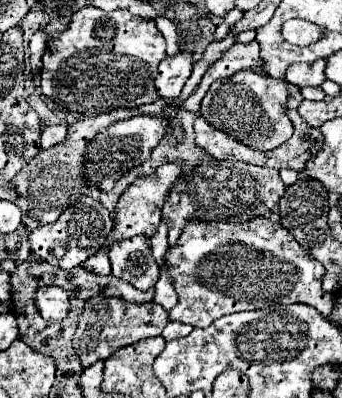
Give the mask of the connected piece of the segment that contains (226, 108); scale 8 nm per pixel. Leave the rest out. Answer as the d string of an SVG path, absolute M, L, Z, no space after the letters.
M238 71L232 77L214 81L202 99L200 115L230 137L260 149L270 151L282 145L292 135L292 123L286 117L286 81L264 77L254 71Z

